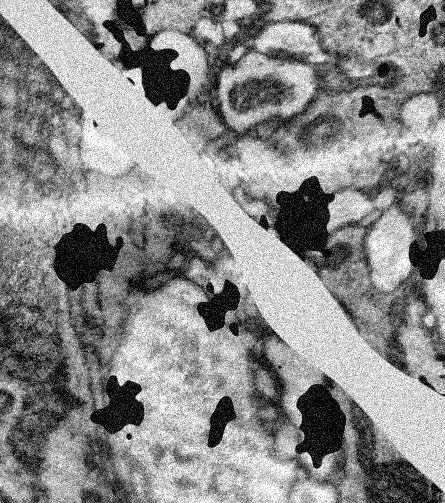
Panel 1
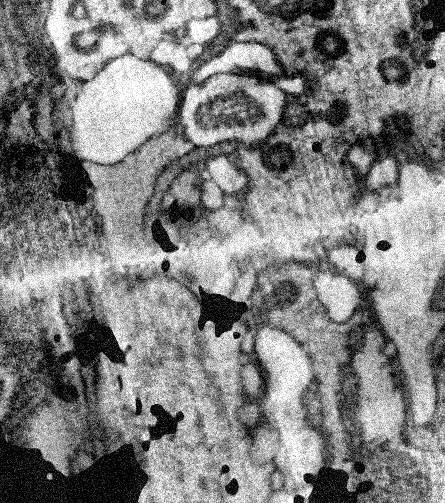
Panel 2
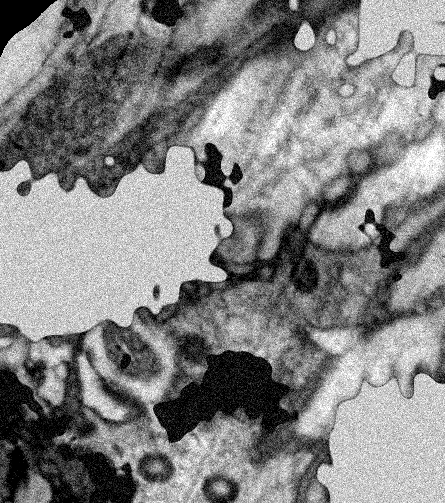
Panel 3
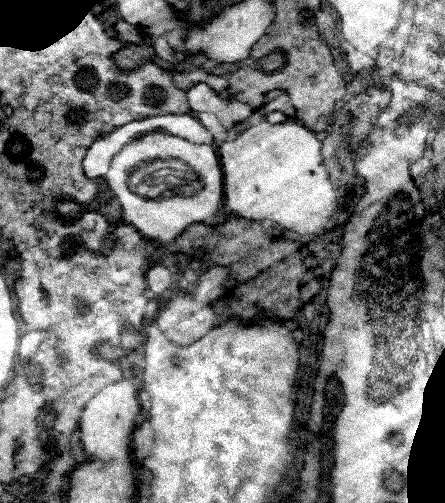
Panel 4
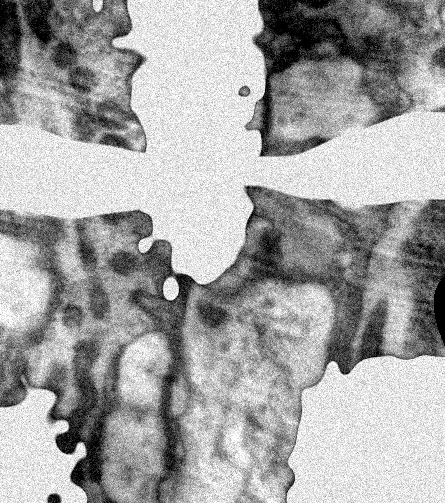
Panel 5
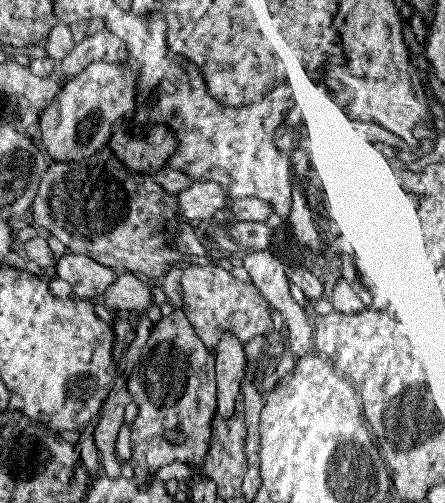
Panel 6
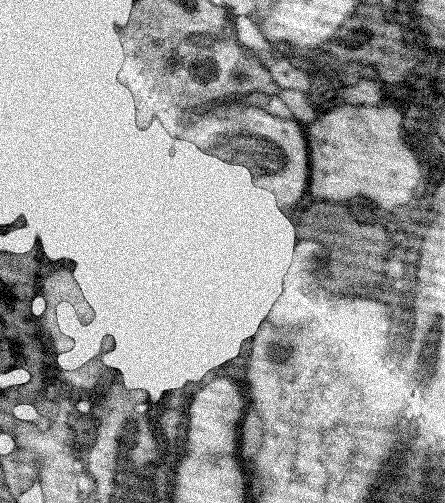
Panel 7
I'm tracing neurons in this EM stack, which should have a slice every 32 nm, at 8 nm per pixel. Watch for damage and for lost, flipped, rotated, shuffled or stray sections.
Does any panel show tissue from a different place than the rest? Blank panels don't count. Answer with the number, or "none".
6

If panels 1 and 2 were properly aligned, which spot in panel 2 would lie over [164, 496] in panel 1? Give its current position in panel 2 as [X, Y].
[159, 480]

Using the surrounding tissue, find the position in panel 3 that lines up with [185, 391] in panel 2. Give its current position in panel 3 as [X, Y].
[296, 135]

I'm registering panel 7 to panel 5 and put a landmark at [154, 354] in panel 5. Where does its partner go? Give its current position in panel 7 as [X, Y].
[225, 400]

